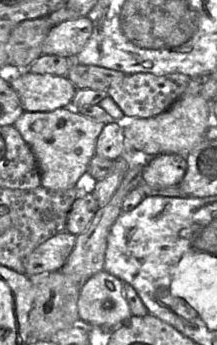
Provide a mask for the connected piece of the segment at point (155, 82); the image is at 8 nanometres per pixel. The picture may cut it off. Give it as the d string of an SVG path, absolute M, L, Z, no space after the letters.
M136 73L126 75L118 84L112 84L107 93L123 111L124 117L145 119L168 110L183 95L191 79L191 77L182 73L162 76L150 73Z

